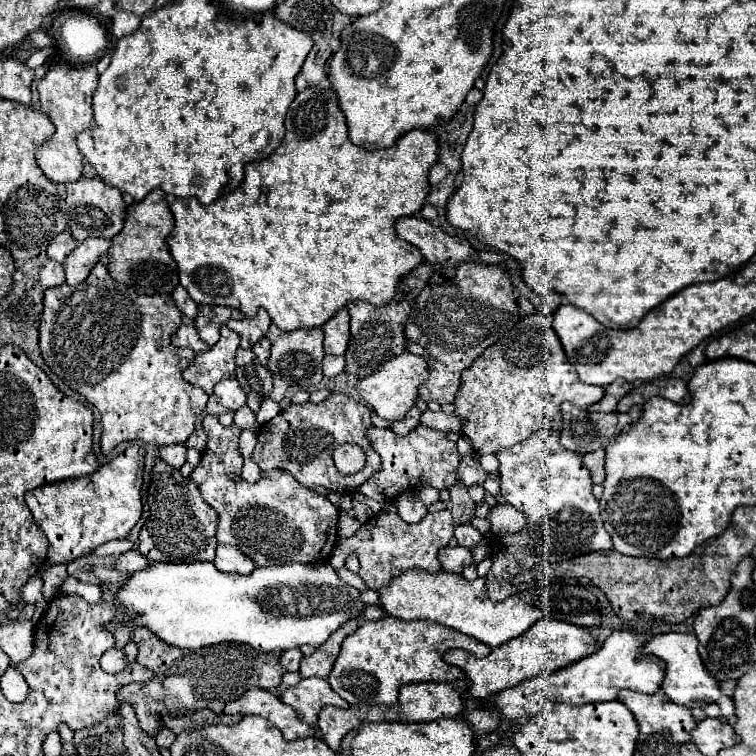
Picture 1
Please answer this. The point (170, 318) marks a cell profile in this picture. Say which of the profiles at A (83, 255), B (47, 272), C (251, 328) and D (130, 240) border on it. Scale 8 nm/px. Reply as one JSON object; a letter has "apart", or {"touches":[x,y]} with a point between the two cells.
{"A":{"touches":[85,279]},"B":{"touches":[55,286]},"C":"apart","D":{"touches":[133,288]}}

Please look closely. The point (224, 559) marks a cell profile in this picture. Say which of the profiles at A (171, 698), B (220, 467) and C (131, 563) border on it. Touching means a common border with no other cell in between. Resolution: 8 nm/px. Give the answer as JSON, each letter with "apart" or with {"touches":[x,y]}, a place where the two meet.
{"A":"apart","B":{"touches":[240,551]},"C":"apart"}

